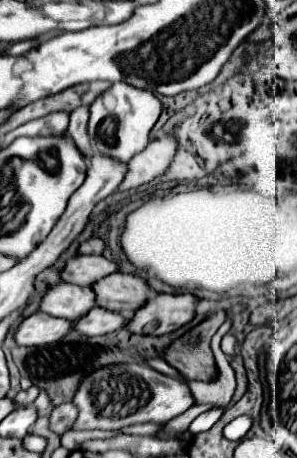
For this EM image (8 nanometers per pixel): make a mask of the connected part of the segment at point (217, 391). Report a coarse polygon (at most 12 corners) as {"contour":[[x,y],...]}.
{"contour":[[225,321],[211,339],[217,377],[188,381],[196,404],[226,408],[235,391],[235,371],[219,343]]}

